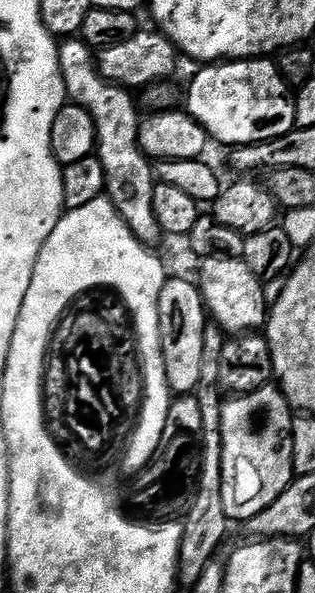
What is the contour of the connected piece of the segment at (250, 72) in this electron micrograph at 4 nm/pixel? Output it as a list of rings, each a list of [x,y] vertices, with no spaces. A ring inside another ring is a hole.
[[[253,57],[249,61],[207,63],[200,69],[187,89],[185,109],[201,123],[212,142],[220,141],[226,147],[252,145],[277,139],[295,128],[295,102],[274,60]]]

